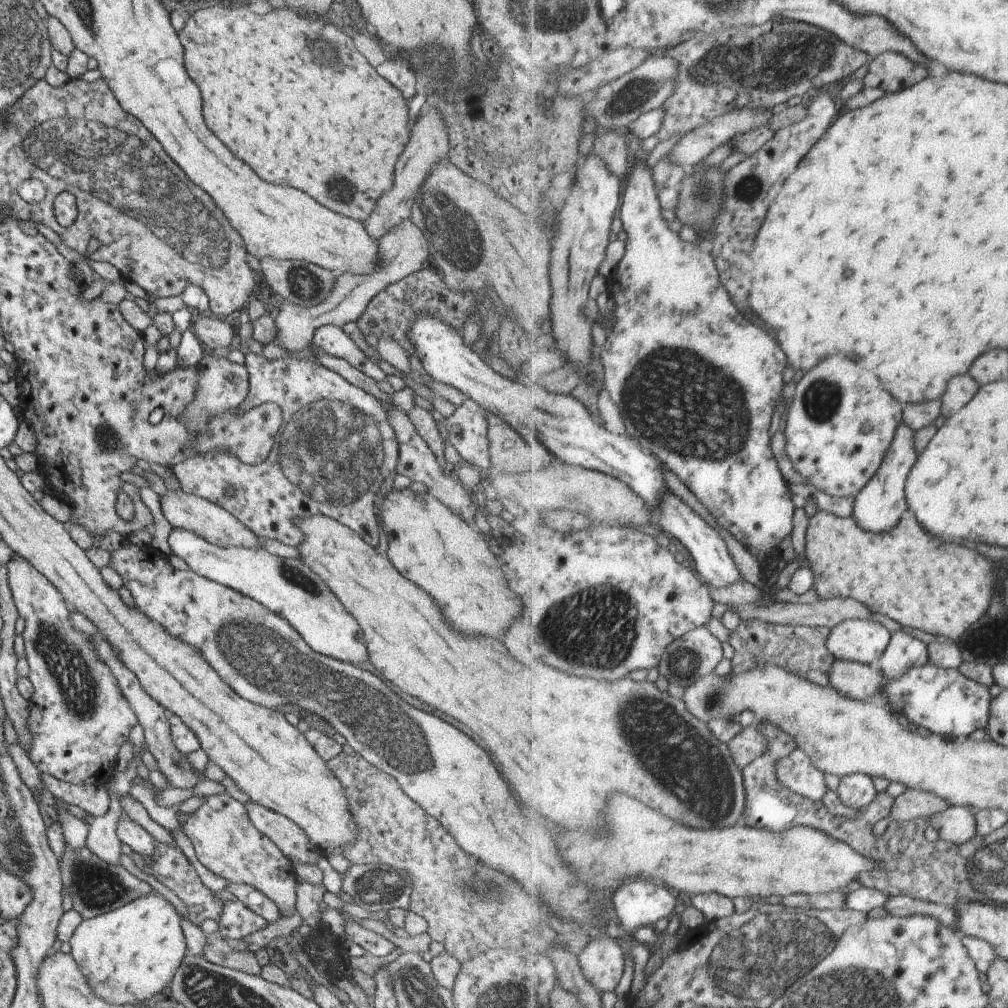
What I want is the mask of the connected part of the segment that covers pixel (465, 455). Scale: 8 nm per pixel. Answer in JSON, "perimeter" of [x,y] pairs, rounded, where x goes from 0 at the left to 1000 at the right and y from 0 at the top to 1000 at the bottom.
{"perimeter":[[[461,396],[444,415],[438,416],[443,438],[455,454],[470,465],[487,463],[484,454],[482,409],[469,397]]]}

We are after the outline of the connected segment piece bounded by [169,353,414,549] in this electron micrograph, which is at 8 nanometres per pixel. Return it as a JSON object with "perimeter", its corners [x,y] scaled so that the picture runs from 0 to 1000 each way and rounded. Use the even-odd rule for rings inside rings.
{"perimeter":[[[245,350],[242,352],[243,367],[246,371],[246,389],[244,395],[231,406],[233,411],[243,411],[245,407],[262,400],[273,401],[280,410],[280,422],[273,434],[268,450],[255,461],[237,458],[227,446],[201,448],[186,454],[168,464],[178,478],[178,484],[185,490],[201,494],[215,500],[231,514],[239,518],[249,530],[257,536],[271,535],[285,542],[295,542],[301,536],[295,517],[313,510],[320,510],[328,516],[344,522],[352,528],[362,540],[372,545],[376,530],[370,505],[370,495],[378,478],[392,467],[394,460],[394,437],[390,425],[384,419],[384,405],[396,405],[400,409],[410,405],[408,385],[385,391],[384,403],[378,401],[372,393],[362,390],[358,385],[346,381],[332,369],[324,367],[309,357],[289,355],[288,351],[276,356],[265,356],[260,352]],[[229,484],[231,490],[225,492],[223,486]]]}

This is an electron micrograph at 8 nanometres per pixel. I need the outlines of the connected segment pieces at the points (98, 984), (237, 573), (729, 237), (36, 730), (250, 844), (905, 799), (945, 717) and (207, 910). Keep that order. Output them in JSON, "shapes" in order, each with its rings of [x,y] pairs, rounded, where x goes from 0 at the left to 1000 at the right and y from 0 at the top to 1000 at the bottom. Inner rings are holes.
{"shapes":[[[[154,886],[138,889],[111,905],[80,913],[67,935],[70,949],[90,976],[90,984],[108,996],[142,995],[163,988],[168,974],[185,947],[179,908],[164,891]]],[[[170,525],[166,540],[170,549],[188,563],[188,566],[219,579],[253,597],[263,601],[267,607],[279,611],[301,633],[309,646],[347,659],[359,659],[364,656],[363,641],[358,625],[352,615],[340,604],[330,591],[329,586],[299,556],[293,554],[277,554],[258,544],[226,544],[213,543],[203,536],[186,528],[186,526]]],[[[830,87],[813,88],[801,105],[801,117],[795,121],[781,125],[770,131],[769,135],[761,141],[757,148],[740,156],[737,161],[722,169],[719,173],[719,200],[717,208],[709,218],[709,236],[705,236],[705,247],[710,257],[710,264],[714,269],[717,282],[721,288],[725,288],[725,296],[729,296],[729,302],[735,310],[745,310],[743,294],[747,286],[747,274],[741,264],[741,256],[745,256],[751,228],[757,224],[763,204],[769,200],[773,190],[777,188],[779,179],[787,173],[787,169],[795,162],[795,159],[803,153],[803,149],[809,145],[813,137],[827,123],[830,113],[831,101],[827,97]]],[[[15,549],[6,562],[7,581],[11,585],[18,611],[25,618],[20,630],[23,635],[23,651],[28,660],[26,672],[33,683],[27,695],[27,722],[31,726],[31,740],[26,747],[27,752],[40,768],[49,768],[52,772],[67,778],[101,781],[113,769],[118,741],[127,734],[130,722],[136,717],[136,710],[118,687],[108,661],[96,653],[88,632],[74,625],[69,619],[69,604],[63,598],[63,591],[55,585],[55,581],[30,562],[27,556]]],[[[225,787],[205,790],[201,799],[180,816],[193,851],[209,866],[230,877],[245,877],[265,889],[277,903],[277,911],[294,906],[293,869],[288,854],[273,837],[253,823],[243,801]]],[[[900,783],[888,793],[883,812],[890,813],[922,812],[926,808],[937,806],[942,800],[939,794],[922,785]]],[[[926,658],[904,663],[894,673],[881,675],[873,693],[886,698],[901,716],[943,731],[959,731],[967,724],[980,722],[986,695],[981,682],[955,671],[951,664],[934,663]]],[[[154,834],[154,843],[150,851],[142,851],[136,845],[130,844],[127,850],[132,853],[132,857],[140,865],[145,865],[148,869],[152,869],[156,875],[159,875],[164,881],[167,881],[182,896],[186,903],[187,913],[195,920],[198,920],[203,913],[211,913],[216,916],[217,903],[221,899],[221,895],[217,891],[213,891],[210,885],[203,881],[198,875],[198,869],[193,866],[191,859],[184,852],[184,849],[172,841],[172,839],[164,839]]]]}

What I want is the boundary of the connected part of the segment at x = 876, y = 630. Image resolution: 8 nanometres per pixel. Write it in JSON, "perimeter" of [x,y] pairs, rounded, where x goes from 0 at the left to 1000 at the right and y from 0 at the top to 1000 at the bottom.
{"perimeter":[[[843,614],[824,624],[820,643],[829,655],[863,659],[874,657],[885,628],[868,615]]]}

